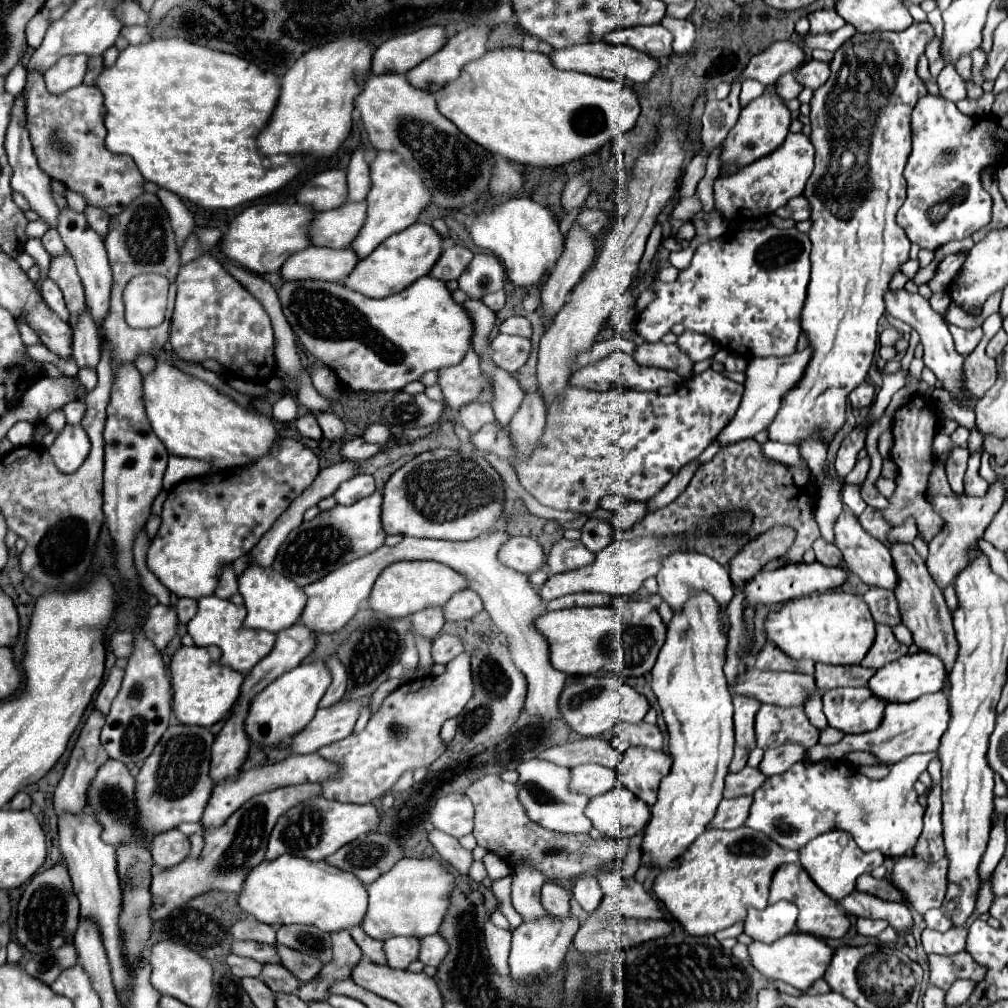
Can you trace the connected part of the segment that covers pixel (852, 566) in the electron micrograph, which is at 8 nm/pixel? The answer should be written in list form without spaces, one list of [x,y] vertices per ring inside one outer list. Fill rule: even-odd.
[[[843,511],[837,521],[835,521],[835,545],[841,549],[843,559],[849,567],[851,573],[855,573],[863,583],[883,587],[883,589],[893,589],[897,585],[897,573],[893,567],[893,559],[889,553],[889,547],[883,545],[879,539],[871,537],[859,523],[859,519],[853,513]]]

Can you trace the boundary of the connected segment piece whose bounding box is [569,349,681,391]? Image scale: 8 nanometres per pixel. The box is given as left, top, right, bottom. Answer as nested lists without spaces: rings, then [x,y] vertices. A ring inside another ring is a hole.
[[[613,351],[607,357],[599,359],[597,363],[579,367],[571,377],[569,377],[571,385],[579,385],[591,391],[609,391],[613,387],[629,387],[629,389],[639,389],[639,391],[657,391],[659,387],[677,387],[681,383],[681,377],[671,371],[671,369],[661,369],[661,367],[643,367],[637,365],[633,361],[631,355],[623,353],[623,351]]]

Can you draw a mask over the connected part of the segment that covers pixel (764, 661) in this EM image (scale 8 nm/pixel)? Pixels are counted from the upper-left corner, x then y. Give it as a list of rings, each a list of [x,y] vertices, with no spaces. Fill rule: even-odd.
[[[767,641],[763,651],[757,655],[755,667],[761,671],[795,671],[795,673],[807,673],[807,675],[815,673],[815,663],[791,659],[785,653],[781,653],[777,647],[773,647],[771,641]]]

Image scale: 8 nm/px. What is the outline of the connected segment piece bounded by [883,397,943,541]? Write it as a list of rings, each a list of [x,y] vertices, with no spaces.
[[[911,397],[911,401],[901,407],[895,413],[893,419],[893,439],[895,445],[891,449],[891,459],[895,461],[899,473],[897,473],[897,489],[889,497],[889,507],[883,511],[885,519],[891,525],[901,525],[905,517],[917,519],[917,529],[925,537],[925,541],[931,541],[939,529],[943,527],[943,519],[935,513],[931,501],[927,499],[927,479],[933,469],[935,457],[933,457],[933,437],[937,433],[937,415],[935,415],[935,403],[931,399],[923,397]]]

